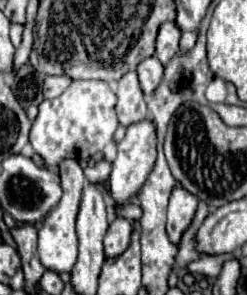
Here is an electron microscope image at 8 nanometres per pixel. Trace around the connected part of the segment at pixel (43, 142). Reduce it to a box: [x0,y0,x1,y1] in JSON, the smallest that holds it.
[30,81,118,167]

